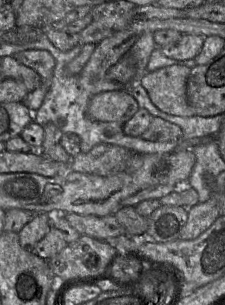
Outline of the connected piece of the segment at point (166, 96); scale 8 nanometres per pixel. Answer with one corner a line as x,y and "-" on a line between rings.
176,64
147,72
141,79
154,105
164,113
189,117
195,115
187,100
187,81
191,69

